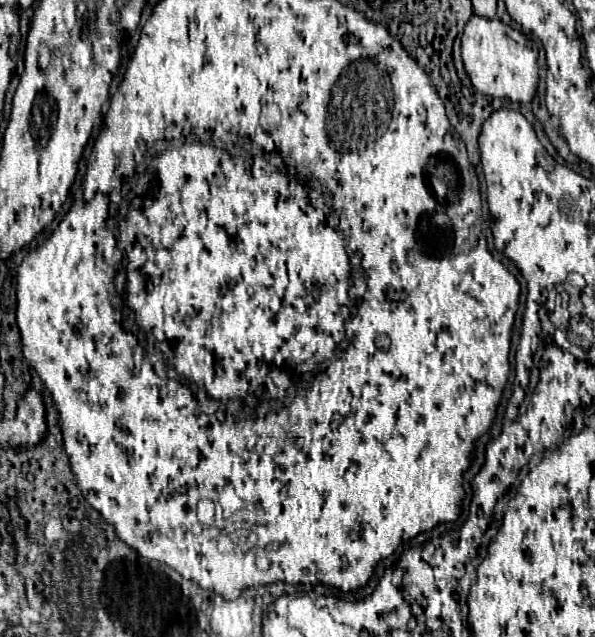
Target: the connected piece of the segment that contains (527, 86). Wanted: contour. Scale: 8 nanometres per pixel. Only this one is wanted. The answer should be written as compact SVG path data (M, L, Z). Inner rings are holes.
M472 16L462 36L462 60L472 86L488 96L508 98L526 104L534 98L538 86L538 46L512 26L502 24L498 18Z

